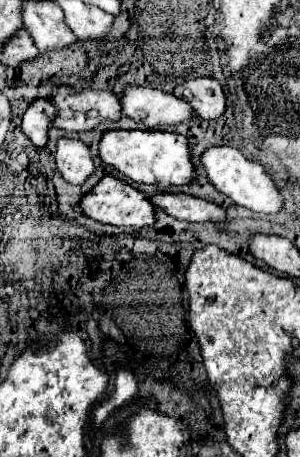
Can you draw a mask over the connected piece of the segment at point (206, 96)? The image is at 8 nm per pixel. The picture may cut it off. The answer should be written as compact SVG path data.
M213 77L189 79L173 89L173 95L185 99L197 117L217 119L225 111L225 95Z

